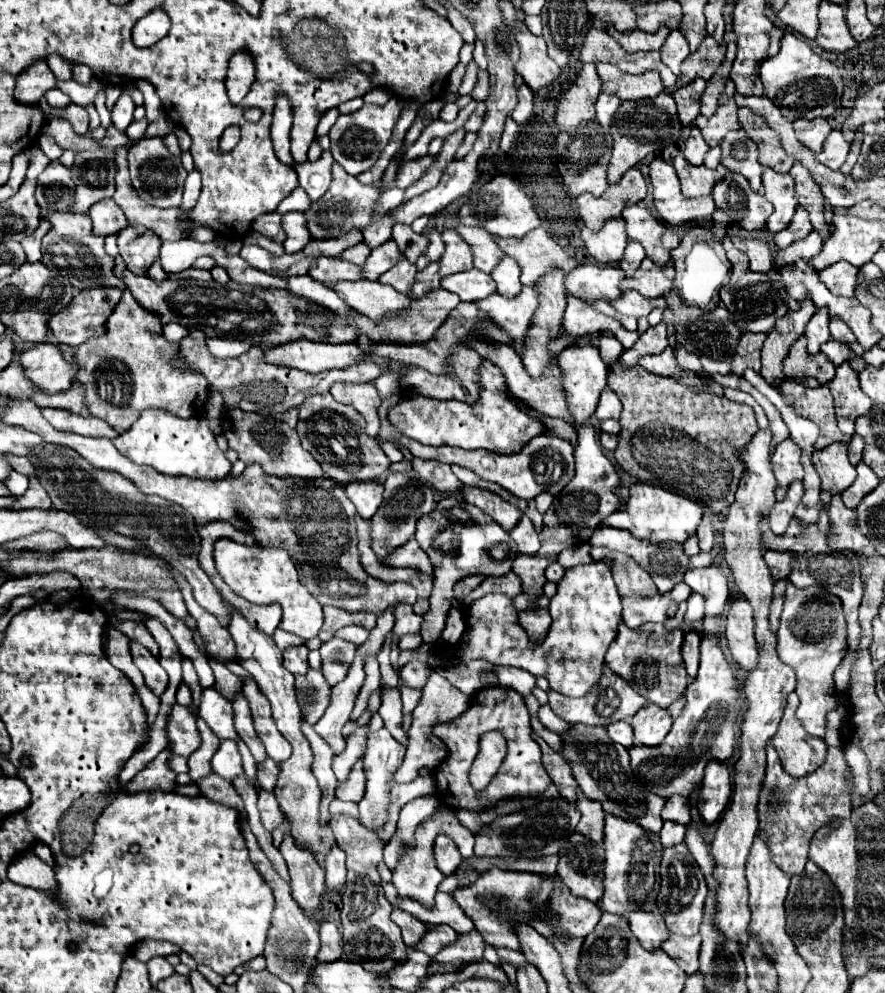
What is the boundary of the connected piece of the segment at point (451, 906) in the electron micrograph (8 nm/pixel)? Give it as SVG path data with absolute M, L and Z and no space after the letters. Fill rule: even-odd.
M437 892L433 908L419 906L419 902L411 902L409 898L399 898L399 908L413 914L425 924L449 924L459 934L469 934L471 930L475 930L475 924L471 922L471 918L467 918L467 914L459 908L451 894Z

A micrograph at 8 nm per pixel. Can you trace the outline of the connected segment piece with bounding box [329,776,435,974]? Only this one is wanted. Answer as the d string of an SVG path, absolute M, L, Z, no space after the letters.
M417 776L409 784L395 784L391 788L389 821L384 824L379 834L371 834L363 830L363 826L359 826L359 822L351 816L337 816L329 822L337 846L347 854L347 886L343 892L343 910L341 910L345 958L351 962L359 962L361 966L367 966L367 970L375 970L377 974L391 972L393 966L405 962L407 958L407 946L401 940L401 930L391 920L391 904L385 898L377 864L383 860L383 848L395 832L399 808L417 796L425 796L433 792L435 792L435 782L431 776Z

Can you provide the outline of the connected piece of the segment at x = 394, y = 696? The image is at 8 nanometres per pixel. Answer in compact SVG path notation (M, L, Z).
M386 688L381 698L381 706L378 710L384 721L384 726L395 736L395 740L403 746L409 744L409 736L403 730L403 712L400 691L398 688Z

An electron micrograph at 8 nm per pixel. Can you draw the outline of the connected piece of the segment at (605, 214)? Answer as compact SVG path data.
M629 168L617 184L607 188L603 196L593 198L593 194L589 192L577 196L579 216L583 218L587 228L601 230L607 220L621 216L621 210L625 206L641 202L645 198L645 192L647 184L643 174L637 168Z

